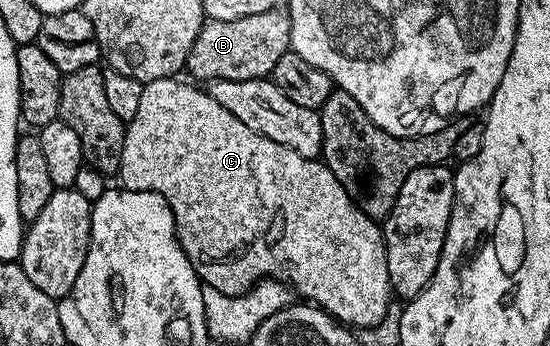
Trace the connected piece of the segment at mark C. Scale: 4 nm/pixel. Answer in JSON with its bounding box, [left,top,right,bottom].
[119,78,391,329]

